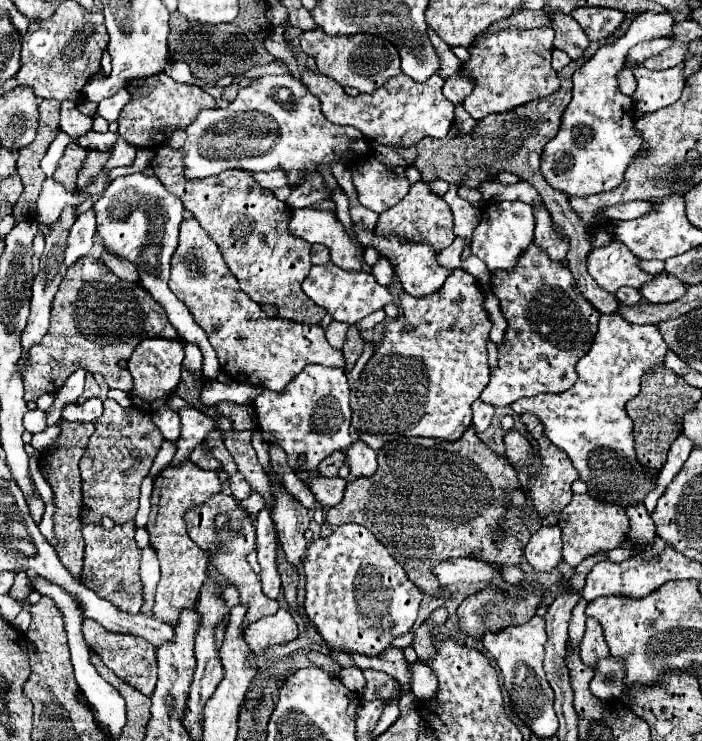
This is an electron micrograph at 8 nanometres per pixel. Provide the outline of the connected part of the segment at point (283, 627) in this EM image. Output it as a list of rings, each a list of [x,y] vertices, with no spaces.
[[[280,608],[272,616],[264,616],[246,628],[246,642],[252,652],[260,652],[272,644],[288,644],[298,636],[298,626],[292,614]]]

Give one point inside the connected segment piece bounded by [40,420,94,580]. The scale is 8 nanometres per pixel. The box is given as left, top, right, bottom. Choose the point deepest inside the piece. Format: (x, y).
(62, 458)

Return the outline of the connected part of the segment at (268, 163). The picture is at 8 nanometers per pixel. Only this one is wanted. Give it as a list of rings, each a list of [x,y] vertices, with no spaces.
[[[268,74],[262,78],[254,78],[250,86],[240,88],[234,102],[230,102],[224,110],[206,110],[196,116],[194,122],[188,124],[188,138],[180,148],[184,154],[184,176],[188,180],[216,176],[224,170],[242,168],[252,172],[264,172],[272,168],[282,168],[288,172],[290,184],[296,184],[300,172],[314,172],[320,162],[360,162],[370,154],[370,142],[354,128],[336,126],[328,122],[320,112],[320,100],[310,94],[310,90],[290,74]]]

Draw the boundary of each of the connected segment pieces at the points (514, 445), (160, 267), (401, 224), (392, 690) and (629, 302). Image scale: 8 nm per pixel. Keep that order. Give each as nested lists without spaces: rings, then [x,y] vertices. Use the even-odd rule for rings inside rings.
[[[510,430],[508,434],[506,434],[506,456],[508,456],[508,460],[514,464],[514,466],[518,466],[518,468],[522,468],[522,466],[526,466],[526,464],[532,464],[532,460],[534,460],[534,456],[532,456],[532,446],[530,446],[530,442],[520,434],[520,432],[514,432],[514,430]]]
[[[130,174],[116,178],[102,198],[94,204],[96,220],[98,220],[98,234],[104,242],[104,248],[108,252],[114,252],[116,256],[122,256],[130,260],[140,276],[140,284],[152,294],[152,298],[166,310],[166,316],[170,324],[178,330],[178,334],[190,342],[198,344],[202,352],[202,372],[208,380],[216,380],[220,372],[220,364],[216,360],[216,352],[212,350],[206,334],[198,328],[186,306],[168,290],[168,278],[170,278],[170,258],[178,244],[178,230],[183,221],[185,210],[181,200],[172,196],[164,184],[156,178],[150,178],[150,174]]]
[[[426,182],[414,184],[410,188],[410,192],[406,194],[406,198],[402,198],[390,210],[382,212],[378,218],[378,224],[376,224],[376,232],[380,236],[398,234],[398,238],[404,238],[408,242],[426,242],[436,252],[442,252],[444,248],[448,248],[456,238],[452,232],[452,212],[448,208],[448,204],[440,196],[432,194]]]
[[[364,670],[366,688],[362,690],[362,698],[366,692],[366,700],[390,700],[398,696],[398,682],[392,676],[386,676],[378,670]]]
[[[620,288],[616,292],[616,300],[620,304],[624,304],[624,306],[636,306],[640,302],[640,298],[642,296],[640,296],[640,292],[636,288]]]

